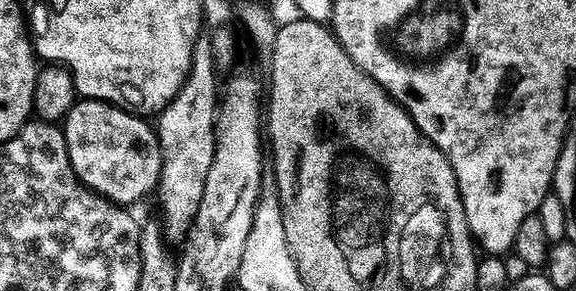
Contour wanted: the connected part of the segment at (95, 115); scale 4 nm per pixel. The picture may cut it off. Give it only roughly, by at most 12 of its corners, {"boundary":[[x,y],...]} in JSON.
{"boundary":[[85,99],[64,116],[79,180],[121,206],[151,193],[147,119]]}

